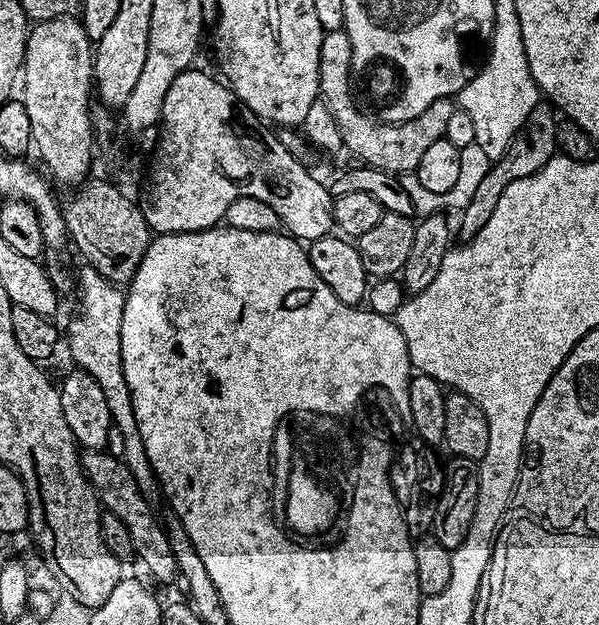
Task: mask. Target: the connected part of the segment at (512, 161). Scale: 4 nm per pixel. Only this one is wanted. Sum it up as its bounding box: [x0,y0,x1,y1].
[457,101,559,240]

